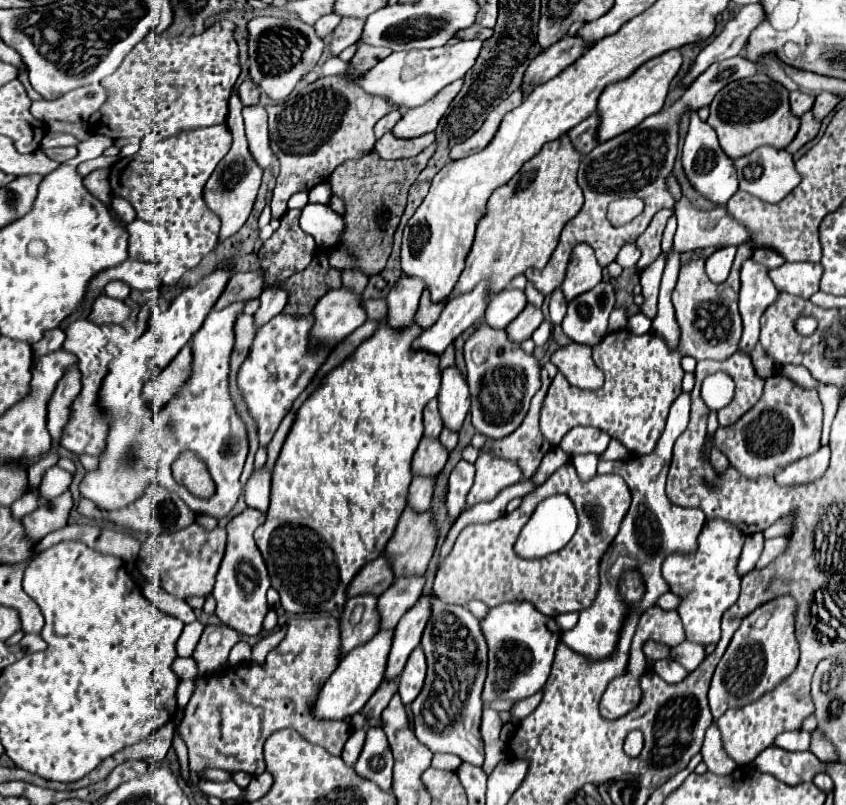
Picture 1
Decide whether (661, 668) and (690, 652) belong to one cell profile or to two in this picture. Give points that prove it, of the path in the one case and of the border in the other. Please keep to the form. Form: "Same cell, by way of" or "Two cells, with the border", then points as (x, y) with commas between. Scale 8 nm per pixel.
Two cells, with the border (670, 658), (674, 659), (674, 661), (678, 661), (678, 663), (680, 663), (682, 667), (685, 667), (686, 671), (689, 672)

